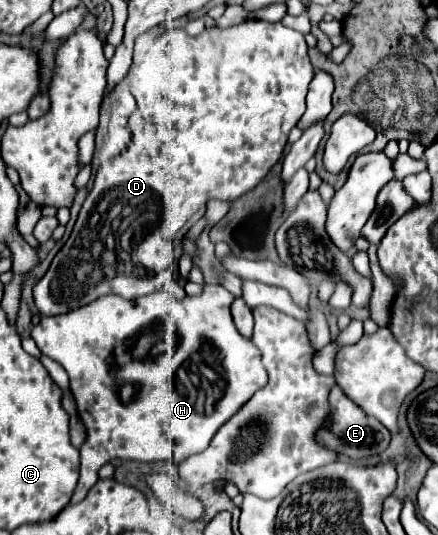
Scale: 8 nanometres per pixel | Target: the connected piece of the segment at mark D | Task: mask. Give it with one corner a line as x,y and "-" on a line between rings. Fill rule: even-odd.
247,20
247,22
243,22
239,26
231,26
231,28
205,30
197,38
187,36
185,30
181,30
181,28
167,30
153,44
153,48
145,56
145,62
131,76
131,92
137,100
137,112
129,118
129,128
131,128
131,134
133,134
129,148
121,156
113,158
109,164
99,166
93,190
85,198
85,204
79,212
79,218
75,222
71,238
65,242
65,246
53,258
51,268
47,270
47,274
33,288
33,298
35,298
35,304
37,304
39,312
43,316
67,314
75,308
91,304
93,300
97,300
99,296
105,296
105,294
117,294
125,300
135,300
135,298
141,298
141,296
147,296
147,294
153,294
157,290
161,290
163,284
167,280
171,280
171,268
173,268
171,238
173,238
173,234
177,234
177,226
173,226
171,222
189,220
195,212
203,212
205,204
211,198
233,202
235,198
239,198
239,194
245,194
247,190
253,190
265,178
265,174
271,170
271,166
275,166
275,162
279,162
291,128
297,124
297,120
305,112
305,96
307,96
307,88
309,88
313,76
315,76
315,70
309,62
307,44
305,44
303,34
283,26
281,22
271,24
271,22
263,22
263,20

